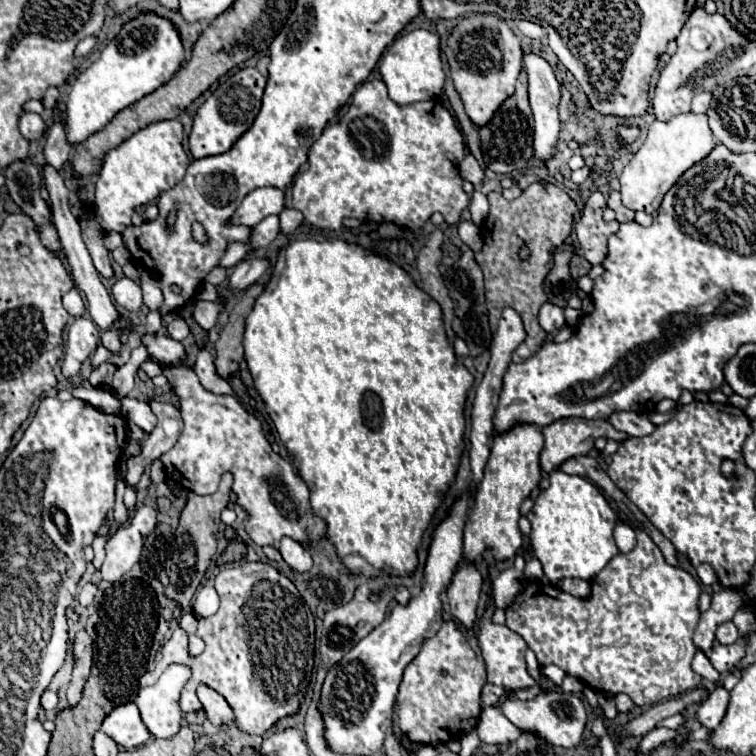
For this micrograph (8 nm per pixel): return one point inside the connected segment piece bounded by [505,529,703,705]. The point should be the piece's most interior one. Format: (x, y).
(635, 636)

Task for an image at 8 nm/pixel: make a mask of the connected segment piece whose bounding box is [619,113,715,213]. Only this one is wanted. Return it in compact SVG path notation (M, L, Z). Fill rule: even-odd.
M683 113L669 121L653 121L645 143L625 165L621 173L621 199L631 211L653 213L659 209L663 195L673 187L673 183L697 161L701 161L715 147L715 139L707 125L707 115Z

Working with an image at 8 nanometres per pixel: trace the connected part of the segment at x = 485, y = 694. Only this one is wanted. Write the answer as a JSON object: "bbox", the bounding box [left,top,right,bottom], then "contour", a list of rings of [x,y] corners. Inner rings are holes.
{"bbox":[481,683,504,709],"contour":[[[486,683],[481,692],[481,707],[482,709],[494,705],[501,695],[504,693],[502,687],[493,685],[491,683]]]}

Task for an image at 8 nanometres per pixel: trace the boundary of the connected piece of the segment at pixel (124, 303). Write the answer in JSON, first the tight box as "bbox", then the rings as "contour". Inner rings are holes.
{"bbox":[113,279,143,311],"contour":[[[119,279],[113,289],[113,299],[117,301],[117,305],[121,305],[127,311],[139,311],[143,307],[143,297],[141,297],[141,287],[139,283],[135,283],[133,279]]]}

